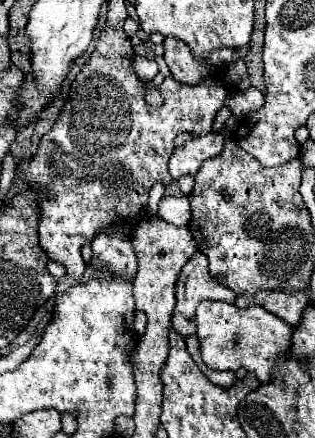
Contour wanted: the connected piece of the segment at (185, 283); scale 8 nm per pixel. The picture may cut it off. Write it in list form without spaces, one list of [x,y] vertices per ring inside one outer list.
[[[196,251],[186,267],[182,267],[176,283],[176,307],[172,313],[172,329],[182,337],[190,337],[196,333],[194,311],[200,301],[224,301],[234,303],[236,293],[218,283],[208,273],[208,259],[200,251]]]

